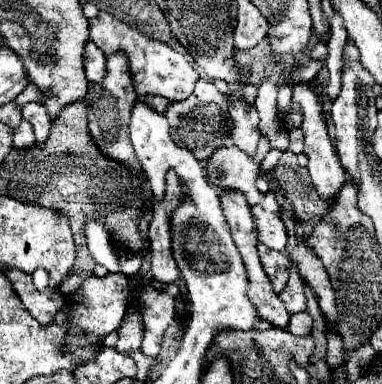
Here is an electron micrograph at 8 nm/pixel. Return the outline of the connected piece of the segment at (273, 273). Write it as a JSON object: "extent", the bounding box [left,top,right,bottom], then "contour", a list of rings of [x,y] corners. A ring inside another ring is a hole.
{"extent":[257,243,289,293],"contour":[[[263,243],[257,245],[257,251],[259,251],[259,259],[261,259],[261,265],[273,285],[273,289],[277,293],[283,291],[285,283],[287,283],[287,277],[289,277],[289,271],[287,271],[287,265],[289,265],[289,259],[285,253],[279,253],[279,251],[273,251],[269,247],[265,247]]]}

